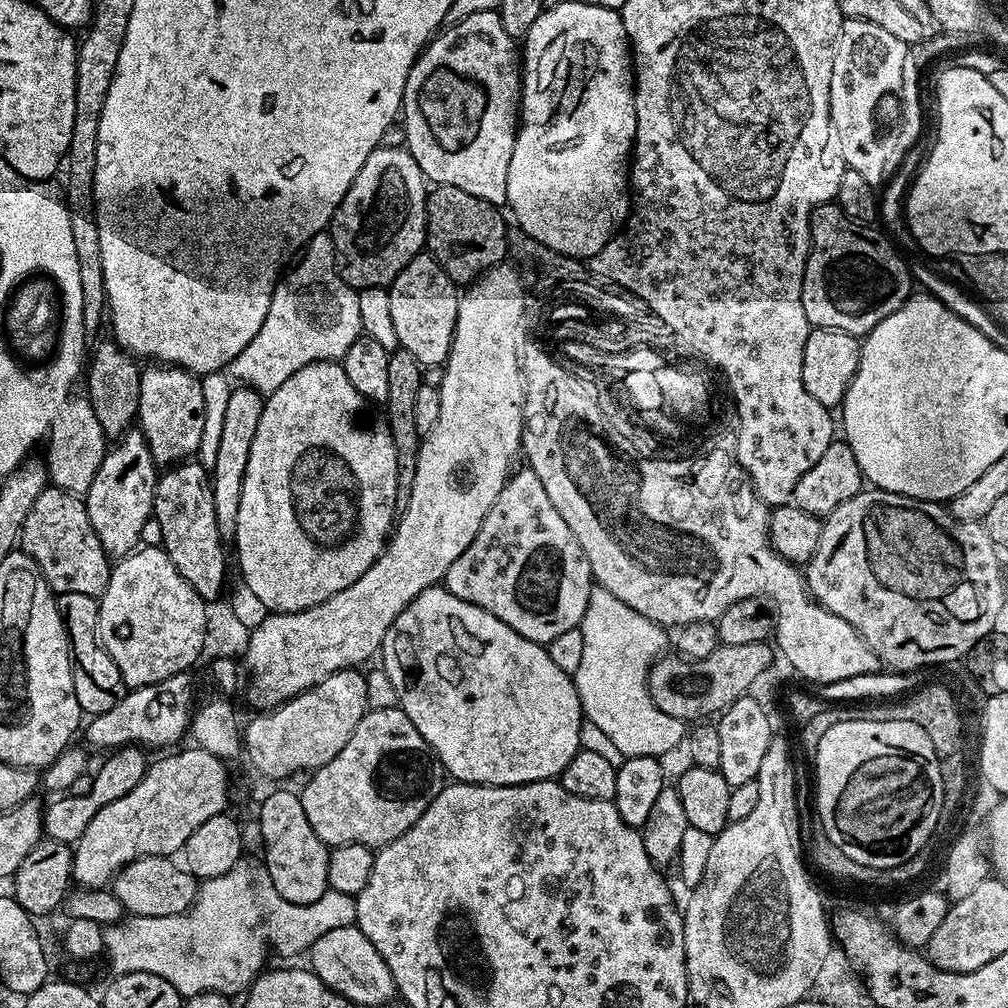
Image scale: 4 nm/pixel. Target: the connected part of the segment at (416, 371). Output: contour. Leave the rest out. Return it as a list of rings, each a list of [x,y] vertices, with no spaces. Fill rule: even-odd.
[[[398,347],[388,353],[388,392],[382,412],[388,415],[386,427],[390,438],[394,442],[394,458],[398,462],[398,485],[395,487],[395,512],[397,517],[404,516],[410,503],[414,488],[414,474],[418,466],[418,450],[422,439],[418,425],[414,419],[414,406],[417,401],[418,390],[422,383],[422,365],[410,350]]]

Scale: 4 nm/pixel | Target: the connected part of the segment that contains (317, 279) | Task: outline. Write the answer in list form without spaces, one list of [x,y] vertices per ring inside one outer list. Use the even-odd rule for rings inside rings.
[[[329,231],[319,232],[310,240],[302,250],[302,257],[294,272],[289,271],[276,285],[272,295],[270,309],[267,311],[266,321],[262,322],[262,328],[254,336],[250,345],[238,354],[238,358],[230,365],[233,377],[243,385],[255,389],[261,394],[273,392],[290,378],[291,374],[297,373],[303,366],[312,361],[343,359],[346,350],[353,345],[354,341],[363,333],[357,289],[352,288],[340,273],[336,270],[336,251]]]

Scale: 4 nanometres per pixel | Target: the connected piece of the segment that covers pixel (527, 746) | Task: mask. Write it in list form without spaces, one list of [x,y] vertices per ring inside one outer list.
[[[437,586],[422,590],[422,594],[418,594],[418,598],[414,598],[414,602],[410,602],[410,606],[406,606],[406,610],[398,614],[398,618],[394,618],[390,630],[386,630],[386,638],[380,643],[378,656],[379,659],[384,659],[382,669],[397,691],[398,707],[408,715],[410,722],[414,722],[418,734],[426,738],[426,742],[444,765],[445,773],[453,781],[478,784],[529,784],[539,780],[556,780],[562,774],[562,770],[570,766],[570,758],[574,758],[574,754],[581,751],[580,728],[586,717],[584,711],[580,709],[575,679],[565,674],[551,660],[545,645],[535,644],[522,638],[522,634],[510,630],[510,626],[494,618],[494,614],[470,602],[462,602],[462,598],[454,598],[454,594],[450,594],[450,590],[446,587]]]

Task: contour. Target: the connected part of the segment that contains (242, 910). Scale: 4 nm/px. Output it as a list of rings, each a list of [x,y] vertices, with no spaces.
[[[241,858],[226,874],[218,878],[203,881],[196,889],[196,900],[188,911],[170,918],[146,918],[129,915],[119,923],[104,928],[103,955],[108,956],[108,964],[116,976],[125,976],[135,972],[158,974],[178,990],[185,998],[197,996],[203,992],[220,992],[229,998],[239,997],[252,987],[252,981],[265,967],[268,947],[272,947],[280,956],[296,956],[307,953],[322,934],[330,930],[350,928],[356,922],[356,897],[331,890],[322,894],[320,903],[291,904],[278,894],[270,878],[267,867],[259,859]]]

